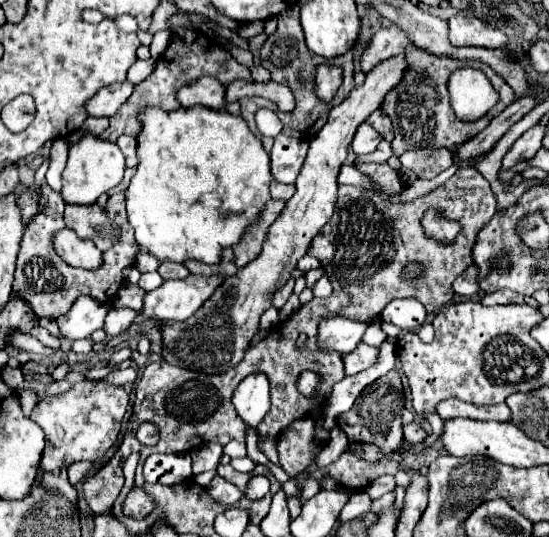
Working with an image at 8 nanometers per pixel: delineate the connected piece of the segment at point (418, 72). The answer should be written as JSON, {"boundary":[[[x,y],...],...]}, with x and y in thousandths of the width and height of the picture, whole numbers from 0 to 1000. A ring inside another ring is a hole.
{"boundary":[[[745,88],[738,95],[738,106],[745,117],[741,136],[734,140],[734,151],[705,173],[705,181],[694,196],[694,203],[705,210],[705,218],[712,218],[716,233],[719,233],[716,236],[719,259],[712,263],[712,274],[716,274],[716,289],[723,289],[723,292],[745,277],[770,277],[770,274],[821,277],[825,270],[840,270],[840,266],[854,263],[858,255],[865,255],[869,248],[876,248],[880,236],[887,236],[887,229],[894,225],[894,218],[902,218],[916,199],[927,196],[931,184],[938,184],[934,166],[880,114],[836,114],[825,106],[792,106],[789,99],[778,99],[760,88]],[[847,117],[872,125],[891,143],[902,169],[909,173],[909,192],[869,229],[847,229],[847,225],[832,222],[818,196],[818,166],[814,166],[818,140],[821,140],[821,132],[829,132],[832,125],[843,125]]]}

